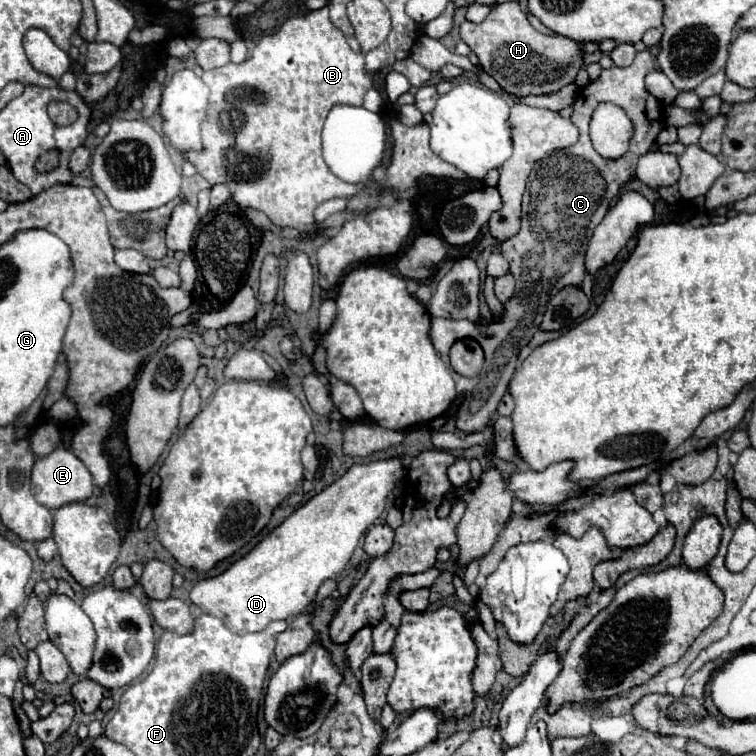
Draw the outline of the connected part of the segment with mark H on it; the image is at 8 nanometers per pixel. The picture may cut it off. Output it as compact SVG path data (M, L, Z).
M505 2L491 8L489 16L483 24L463 22L461 24L461 40L477 54L481 68L497 80L497 84L513 96L541 96L541 94L555 94L563 86L573 84L577 72L583 66L583 50L581 44L557 36L557 34L541 34L537 32L527 16L521 12L517 2Z

